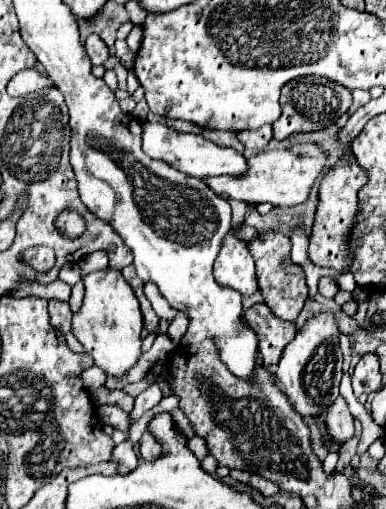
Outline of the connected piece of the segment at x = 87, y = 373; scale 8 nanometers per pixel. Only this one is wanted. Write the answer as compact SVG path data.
M88 367L80 373L80 379L84 383L86 389L98 389L104 385L106 377L104 377L104 371L100 367Z

